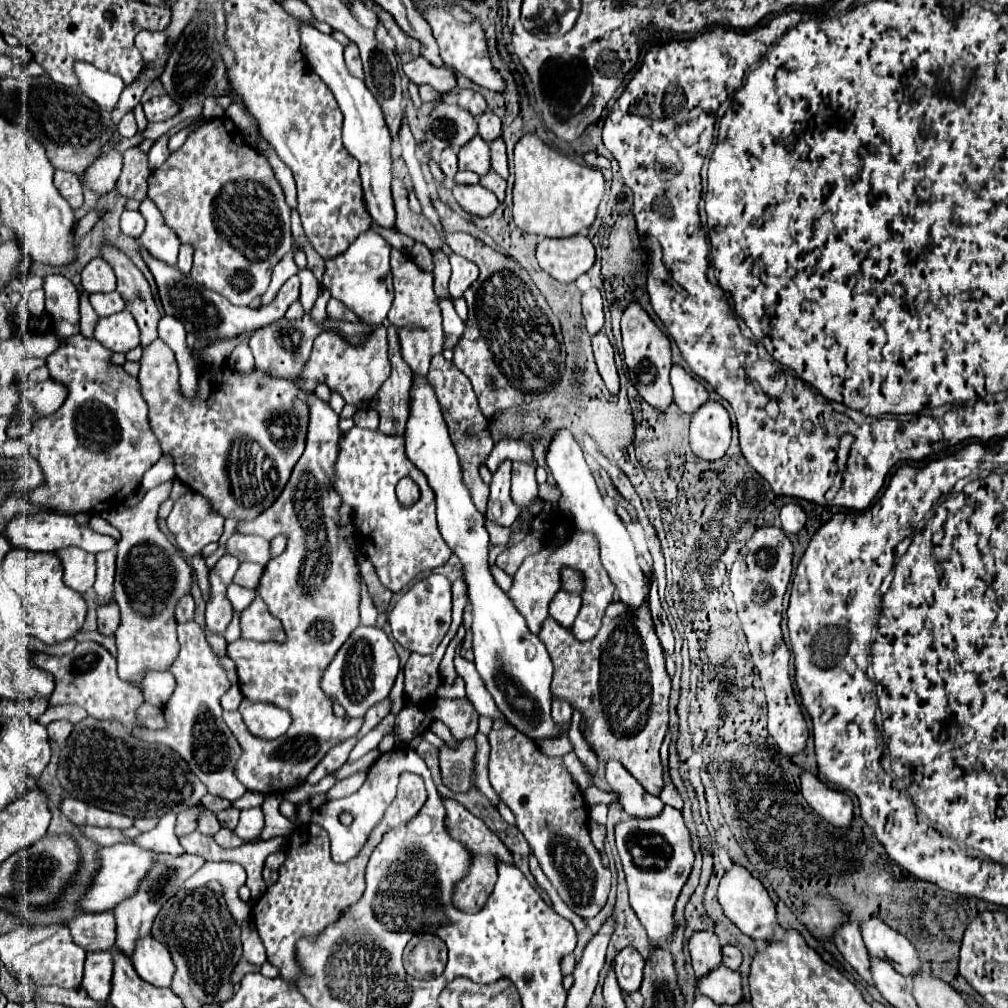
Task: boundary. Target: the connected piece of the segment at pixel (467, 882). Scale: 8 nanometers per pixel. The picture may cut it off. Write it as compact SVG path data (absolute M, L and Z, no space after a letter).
M443 798L445 810L447 810L447 828L451 830L451 836L459 836L457 840L463 842L467 846L467 850L471 852L471 868L467 872L467 876L455 884L455 892L453 892L453 904L457 910L461 912L469 912L475 914L479 912L485 902L487 896L491 894L495 882L497 882L497 864L499 862L509 862L513 864L513 854L507 850L507 846L499 840L499 836L495 832L491 832L481 820L477 820L465 806L461 806L457 800L451 798Z

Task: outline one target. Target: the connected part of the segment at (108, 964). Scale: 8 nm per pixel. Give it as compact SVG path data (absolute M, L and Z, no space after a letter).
M109 952L87 954L81 986L93 1000L107 1000L111 992L111 974L113 974L113 958Z

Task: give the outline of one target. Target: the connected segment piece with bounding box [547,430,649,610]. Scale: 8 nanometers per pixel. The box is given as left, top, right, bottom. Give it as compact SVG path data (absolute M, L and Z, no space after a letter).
M561 430L557 432L555 440L551 442L549 450L547 450L547 466L557 482L557 488L561 490L561 498L559 498L559 508L561 512L573 520L573 524L583 530L583 532L591 532L595 534L599 548L601 548L601 564L607 570L611 582L615 584L617 590L617 598L623 600L625 604L629 604L633 610L647 598L647 586L643 580L643 568L639 564L635 546L625 530L625 526L621 524L619 516L609 512L603 506L599 488L595 484L595 478L591 476L589 466L585 464L583 458L583 450L581 446L575 442L573 434L569 430Z

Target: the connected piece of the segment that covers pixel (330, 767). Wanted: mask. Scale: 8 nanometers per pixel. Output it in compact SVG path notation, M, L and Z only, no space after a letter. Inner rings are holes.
M349 738L347 742L335 746L335 748L315 766L315 770L311 770L311 774L307 776L307 782L315 784L315 782L319 782L323 776L327 776L327 774L339 770L339 768L347 762L347 756L349 756L349 752L353 750L355 742L357 742L357 738Z

